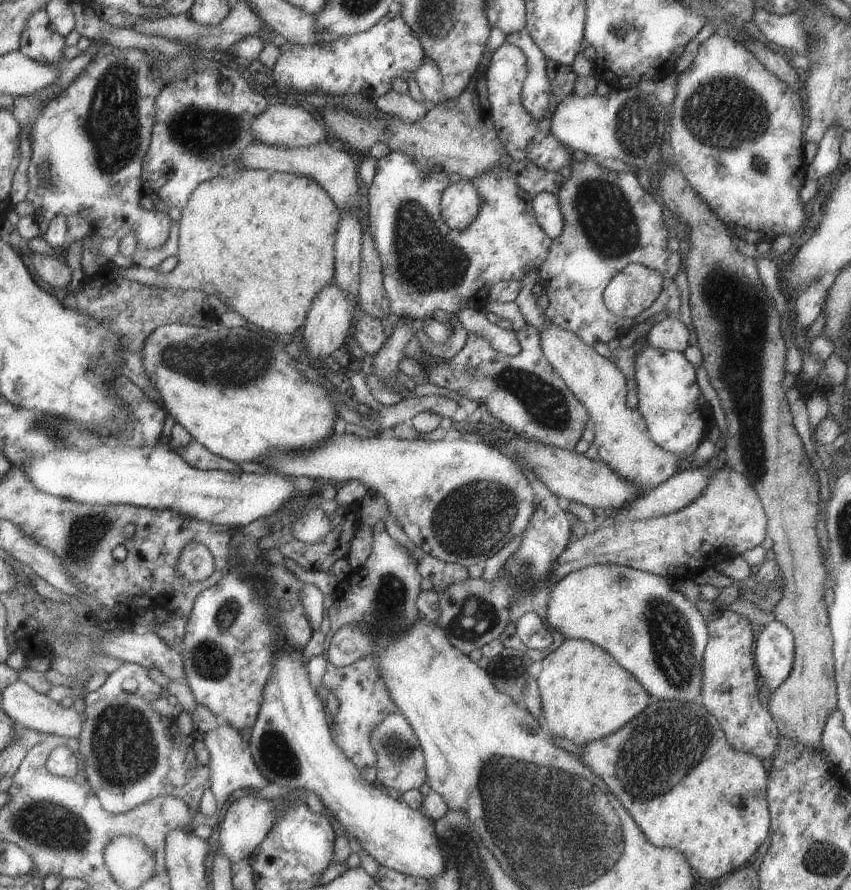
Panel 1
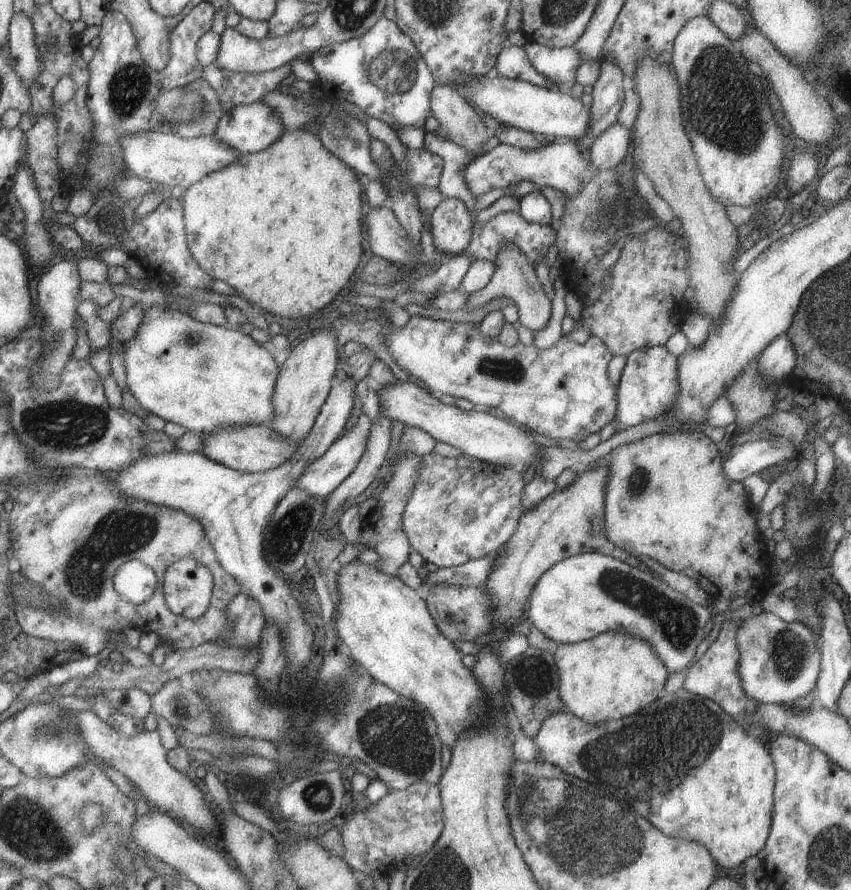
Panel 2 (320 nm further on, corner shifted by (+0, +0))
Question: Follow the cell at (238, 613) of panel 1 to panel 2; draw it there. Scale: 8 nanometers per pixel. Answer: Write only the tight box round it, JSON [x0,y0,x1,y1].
[217,592,266,646]

